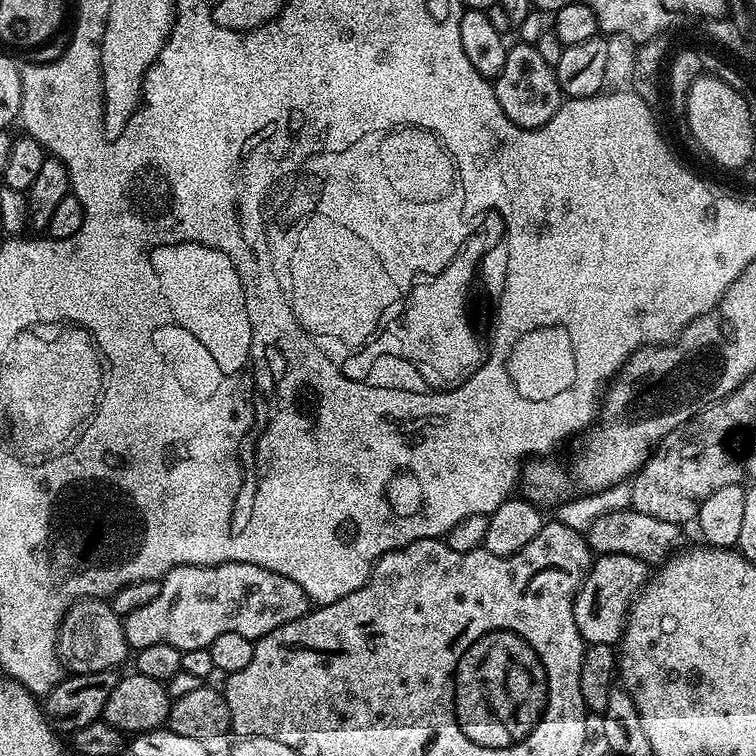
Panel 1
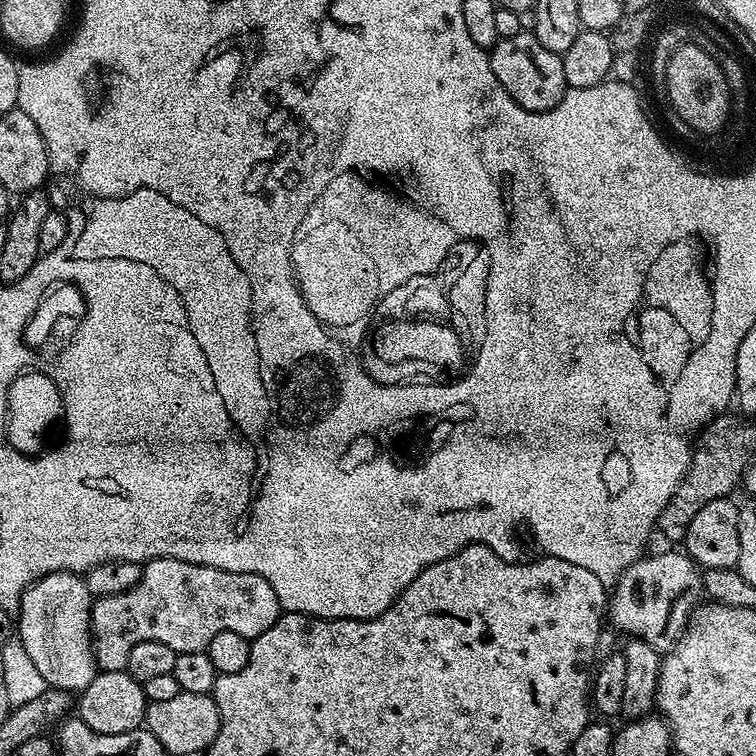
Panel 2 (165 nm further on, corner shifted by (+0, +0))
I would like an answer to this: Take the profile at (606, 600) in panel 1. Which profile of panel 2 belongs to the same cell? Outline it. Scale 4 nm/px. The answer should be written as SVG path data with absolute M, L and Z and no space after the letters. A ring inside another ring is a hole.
M677 550L677 552L660 552L657 556L648 554L634 561L619 580L615 581L613 588L616 589L613 592L611 589L610 599L606 604L607 619L609 616L613 626L618 631L625 632L623 634L625 637L645 640L647 644L654 646L657 652L663 654L680 639L681 630L687 628L694 609L701 603L704 582L701 569L683 551Z

